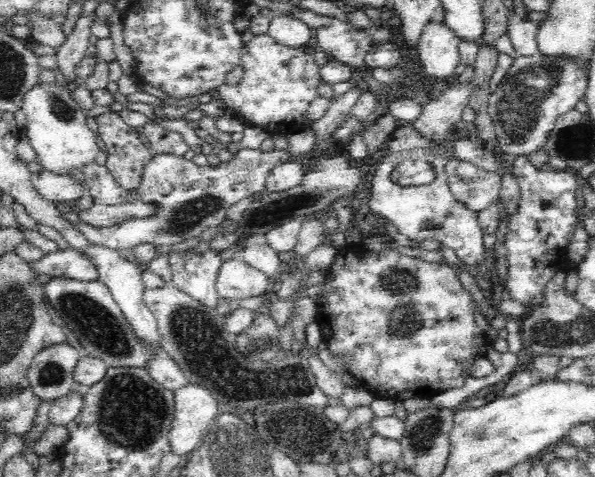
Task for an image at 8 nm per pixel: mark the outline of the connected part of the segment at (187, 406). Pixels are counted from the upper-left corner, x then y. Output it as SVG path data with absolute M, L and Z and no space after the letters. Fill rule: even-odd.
M186 384L175 392L175 413L170 429L172 452L186 459L199 446L209 427L218 417L218 400L206 387Z

